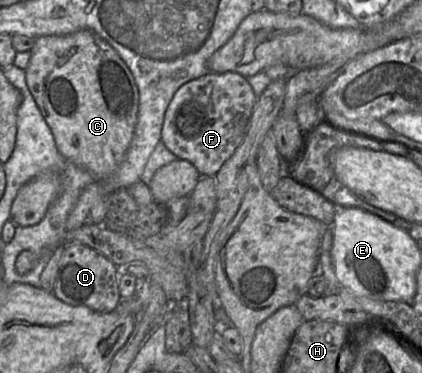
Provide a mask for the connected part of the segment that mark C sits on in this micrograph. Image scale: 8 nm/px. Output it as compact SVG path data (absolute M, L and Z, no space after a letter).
M87 29L63 36L39 36L24 71L61 155L91 172L97 181L113 178L132 141L139 109L136 82L117 51Z

